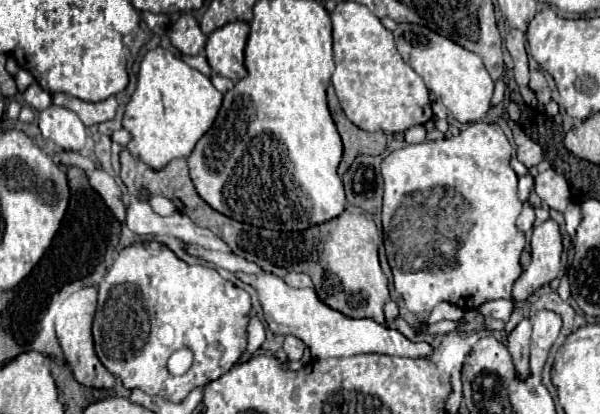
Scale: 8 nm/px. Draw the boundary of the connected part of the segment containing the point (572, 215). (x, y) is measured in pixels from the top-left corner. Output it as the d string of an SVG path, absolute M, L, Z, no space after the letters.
M575 202L570 203L564 212L565 229L570 236L571 248L574 247L575 233L578 227L578 222L581 220L580 215L577 213L580 213L580 206Z

